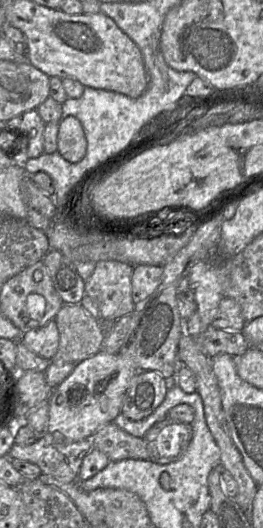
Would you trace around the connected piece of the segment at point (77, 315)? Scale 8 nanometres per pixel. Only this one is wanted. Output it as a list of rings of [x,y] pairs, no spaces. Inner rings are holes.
[[[64,304],[55,316],[59,333],[58,356],[74,364],[101,350],[104,330],[81,304]]]

